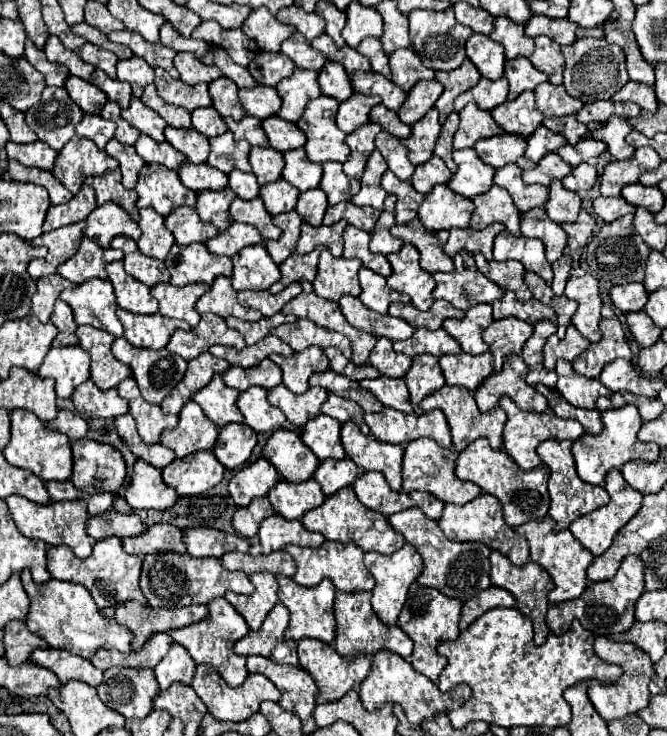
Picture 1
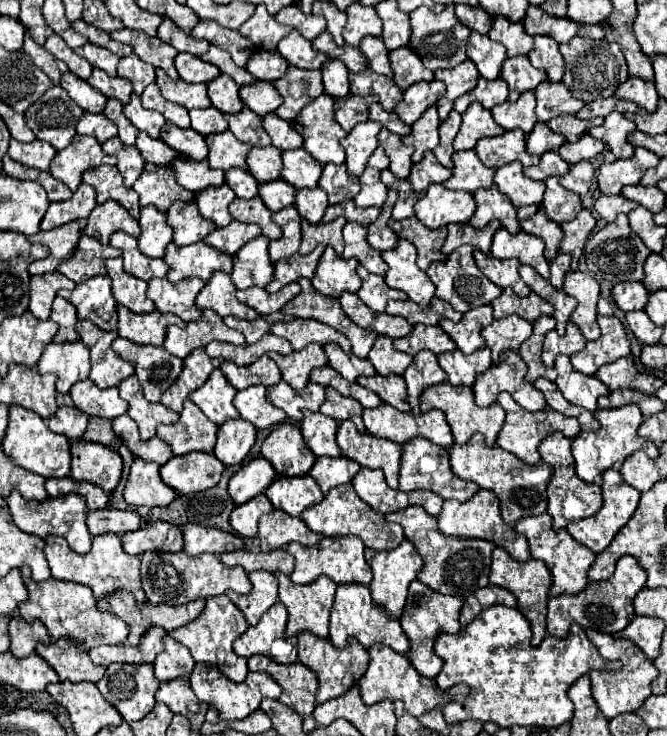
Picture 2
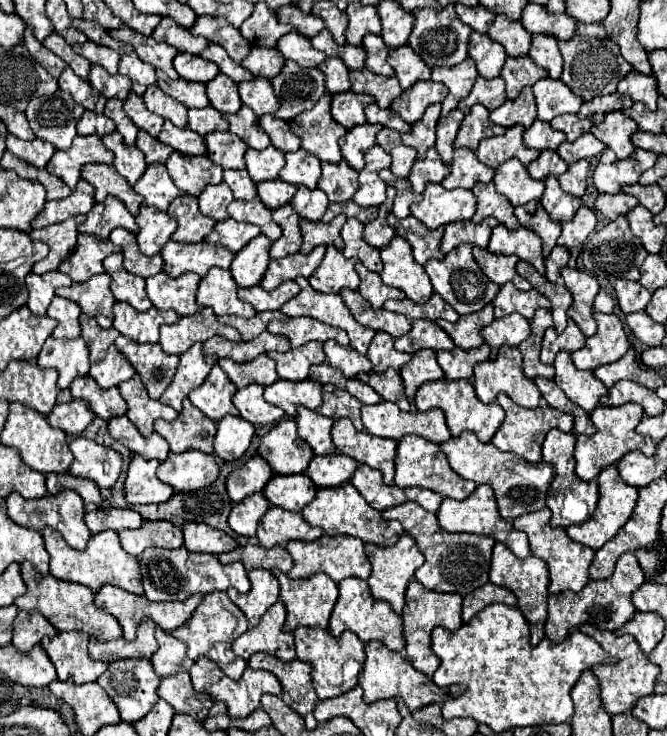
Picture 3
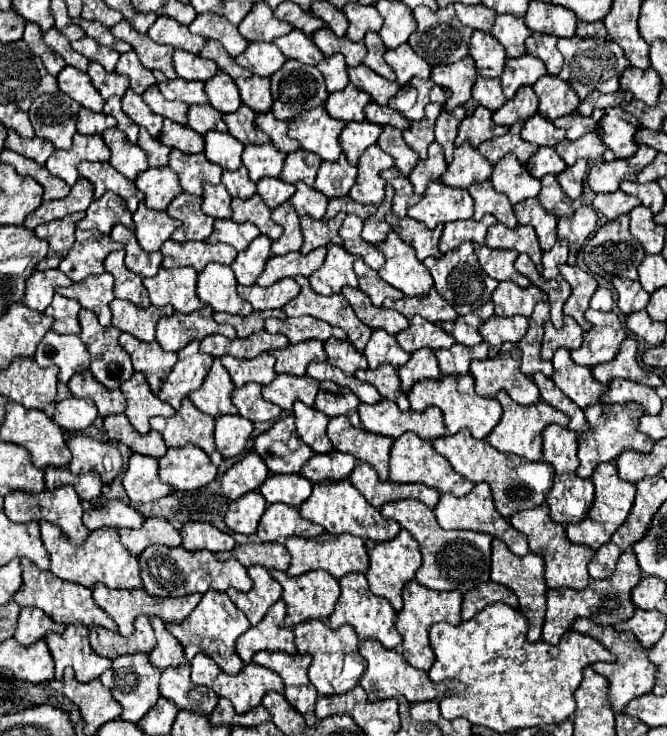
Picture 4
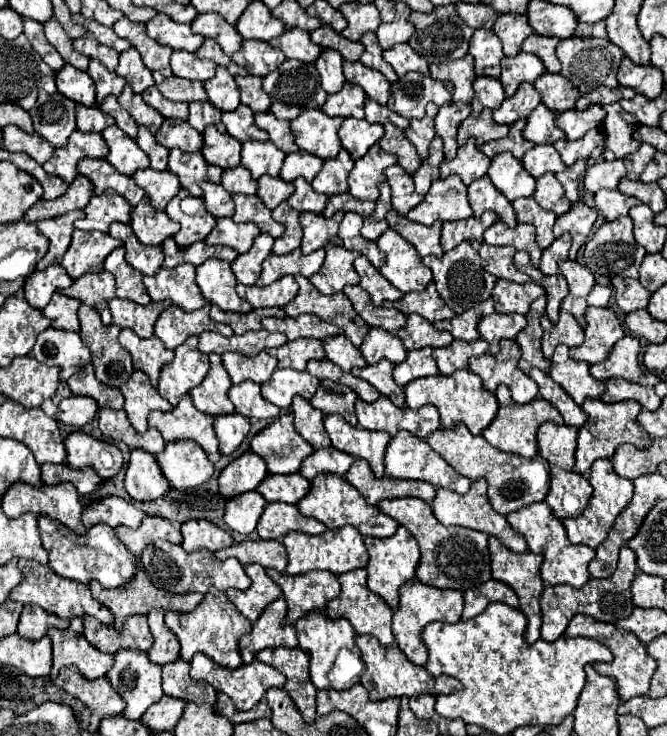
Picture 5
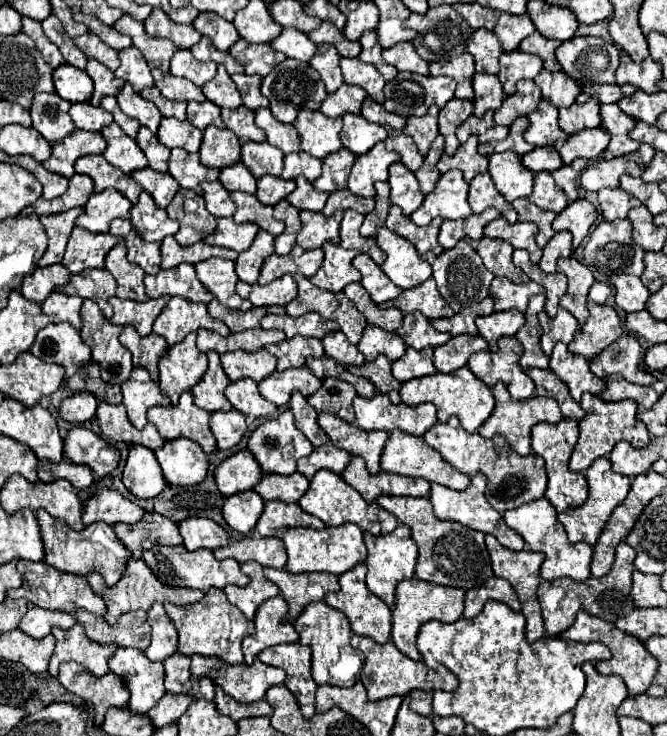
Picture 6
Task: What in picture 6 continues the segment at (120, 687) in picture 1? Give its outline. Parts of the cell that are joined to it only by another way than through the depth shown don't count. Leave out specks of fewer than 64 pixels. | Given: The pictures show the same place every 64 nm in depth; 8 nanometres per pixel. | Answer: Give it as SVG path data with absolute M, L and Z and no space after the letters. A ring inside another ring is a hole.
M118 648L108 662L110 672L118 674L130 690L128 708L132 712L144 714L164 696L164 666L148 660L144 652Z

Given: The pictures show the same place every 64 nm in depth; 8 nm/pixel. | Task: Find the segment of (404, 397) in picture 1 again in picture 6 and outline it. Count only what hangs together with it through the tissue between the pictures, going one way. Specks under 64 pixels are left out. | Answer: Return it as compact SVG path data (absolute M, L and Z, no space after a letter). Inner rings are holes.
M378 356L376 360L366 362L362 366L354 366L352 364L348 370L352 374L356 374L356 376L368 378L376 386L378 392L388 394L394 404L400 404L400 394L398 394L400 382L392 376L392 372L390 372L390 360L386 356Z

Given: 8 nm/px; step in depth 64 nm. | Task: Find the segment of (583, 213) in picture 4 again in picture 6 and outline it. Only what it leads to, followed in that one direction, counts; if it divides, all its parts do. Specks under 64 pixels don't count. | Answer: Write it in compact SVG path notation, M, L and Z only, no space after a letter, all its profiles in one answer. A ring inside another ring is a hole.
M578 198L578 200L570 202L570 204L554 218L552 228L554 228L556 232L560 232L560 230L572 232L572 236L574 236L574 248L576 248L576 246L588 236L588 230L590 230L590 226L596 222L596 216L598 216L598 212L596 212L594 204L590 204L590 202L584 200L584 198Z

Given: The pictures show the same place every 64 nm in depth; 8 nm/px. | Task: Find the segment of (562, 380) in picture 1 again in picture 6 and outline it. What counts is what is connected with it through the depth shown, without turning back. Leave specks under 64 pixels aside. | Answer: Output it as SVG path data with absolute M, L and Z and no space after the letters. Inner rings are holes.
M558 342L554 346L554 352L550 356L550 368L556 372L558 378L568 384L570 394L576 402L580 402L580 396L584 392L600 394L606 388L606 382L590 372L588 360L584 360L584 356L570 354L564 342Z

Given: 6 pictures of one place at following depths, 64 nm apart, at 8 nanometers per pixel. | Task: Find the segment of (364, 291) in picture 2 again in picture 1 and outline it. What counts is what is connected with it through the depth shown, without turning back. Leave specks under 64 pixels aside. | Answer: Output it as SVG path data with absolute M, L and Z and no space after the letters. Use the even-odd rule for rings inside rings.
M360 268L358 272L360 276L360 286L362 286L362 292L360 292L360 300L374 312L378 314L386 314L388 312L388 306L392 302L410 302L408 296L404 296L402 292L396 292L392 288L388 288L386 284L386 278L372 272L372 270L366 270L366 268Z

